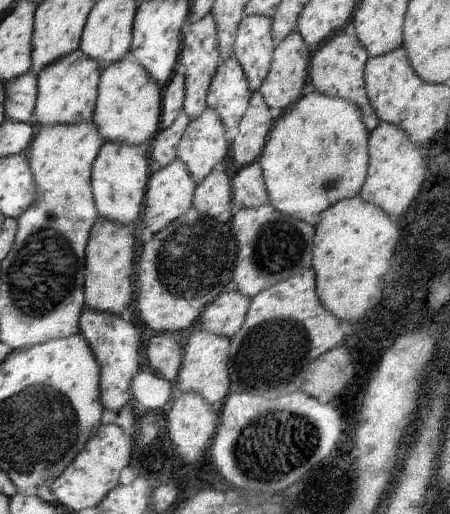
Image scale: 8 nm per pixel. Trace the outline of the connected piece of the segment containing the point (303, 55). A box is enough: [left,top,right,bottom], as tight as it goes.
[259,32,313,110]

